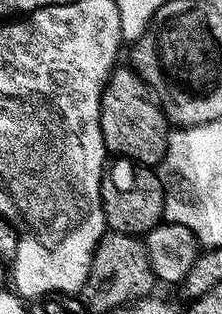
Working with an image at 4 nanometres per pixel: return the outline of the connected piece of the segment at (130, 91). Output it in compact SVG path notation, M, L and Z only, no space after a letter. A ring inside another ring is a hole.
M127 64L116 65L103 85L101 112L99 113L101 136L111 156L140 162L142 166L158 167L167 155L169 123L163 109L149 93L134 69Z

